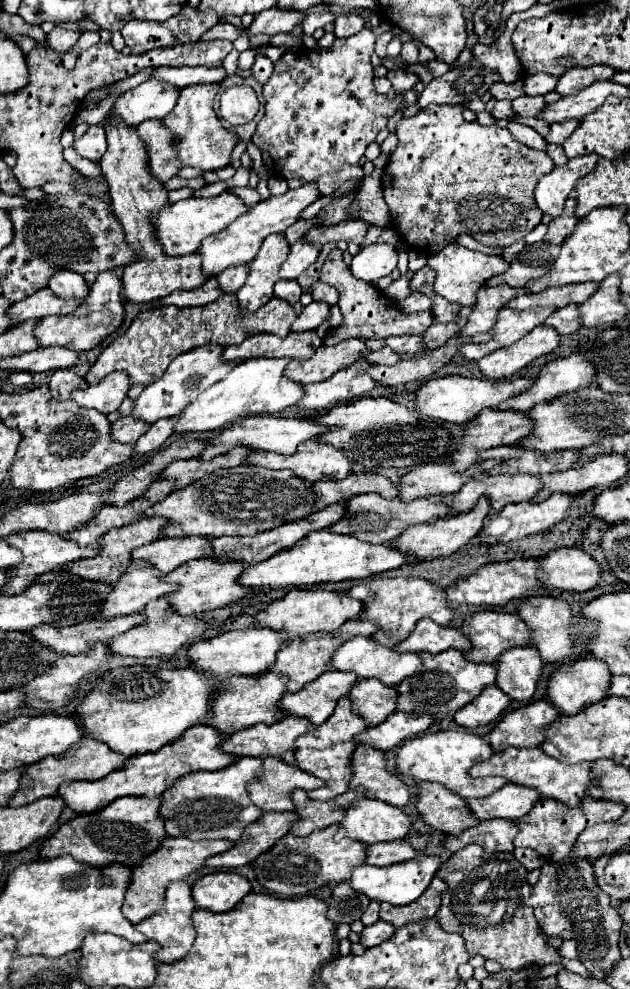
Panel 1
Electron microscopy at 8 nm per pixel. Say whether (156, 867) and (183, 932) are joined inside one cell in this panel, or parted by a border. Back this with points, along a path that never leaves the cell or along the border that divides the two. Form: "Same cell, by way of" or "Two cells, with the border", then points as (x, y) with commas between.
Two cells, with the border (134, 925), (140, 924), (149, 916), (155, 915), (155, 912), (160, 911), (164, 906), (165, 890), (170, 883), (185, 879)

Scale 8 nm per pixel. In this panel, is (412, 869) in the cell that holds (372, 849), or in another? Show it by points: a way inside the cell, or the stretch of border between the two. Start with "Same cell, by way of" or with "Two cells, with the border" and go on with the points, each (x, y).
Two cells, with the border (365, 863), (370, 864), (371, 866), (383, 867), (390, 866), (391, 864), (405, 863), (407, 860), (416, 859), (417, 856), (422, 855)

